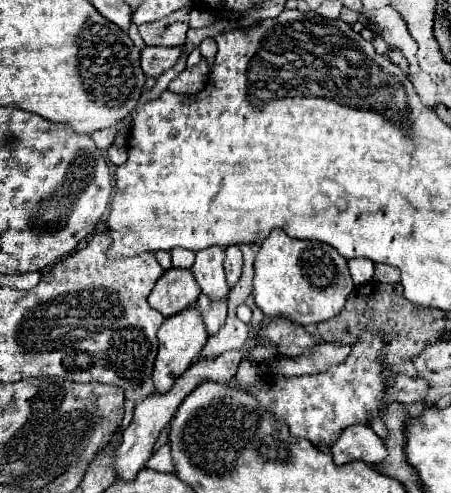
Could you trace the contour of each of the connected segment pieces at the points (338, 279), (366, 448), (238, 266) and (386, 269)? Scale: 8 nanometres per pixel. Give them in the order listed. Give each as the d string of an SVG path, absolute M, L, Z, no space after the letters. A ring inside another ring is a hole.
M274 230L254 262L254 300L266 318L286 318L298 326L316 326L334 318L354 290L354 282L346 264L334 248L314 240L294 240L282 230Z
M354 424L342 432L332 448L332 456L336 464L362 460L370 466L378 466L386 458L386 446L384 440L376 436L370 426Z
M230 246L230 248L226 248L224 270L226 270L228 286L234 288L234 284L240 280L240 274L242 274L242 252L240 252L238 246Z
M376 264L376 272L374 278L378 282L400 282L400 272L394 266L384 266L384 264Z

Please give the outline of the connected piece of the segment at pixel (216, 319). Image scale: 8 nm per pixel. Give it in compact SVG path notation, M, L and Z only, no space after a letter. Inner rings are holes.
M202 294L196 304L198 304L196 308L198 308L198 312L200 312L202 320L204 320L206 332L208 332L208 336L212 336L226 322L226 300L224 300L224 304L222 302L210 302L210 298Z

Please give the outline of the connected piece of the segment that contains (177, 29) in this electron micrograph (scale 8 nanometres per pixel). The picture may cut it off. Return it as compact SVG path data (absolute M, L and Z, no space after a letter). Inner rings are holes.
M188 8L174 10L162 20L140 24L138 32L146 46L184 46L188 32Z

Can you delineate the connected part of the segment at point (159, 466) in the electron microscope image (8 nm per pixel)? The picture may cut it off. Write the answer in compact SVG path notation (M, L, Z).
M164 444L162 448L158 448L154 452L154 456L146 462L148 468L152 470L160 470L160 472L174 472L174 462L172 462L172 456L170 456L170 444Z

